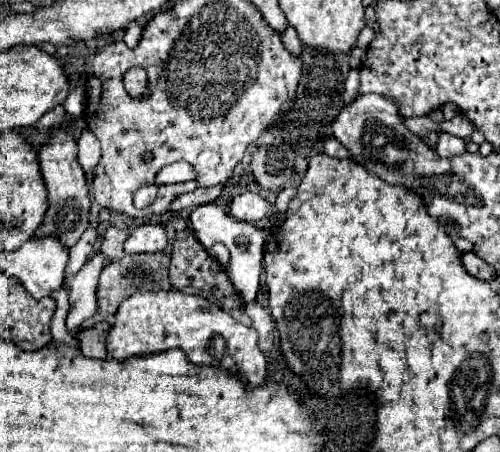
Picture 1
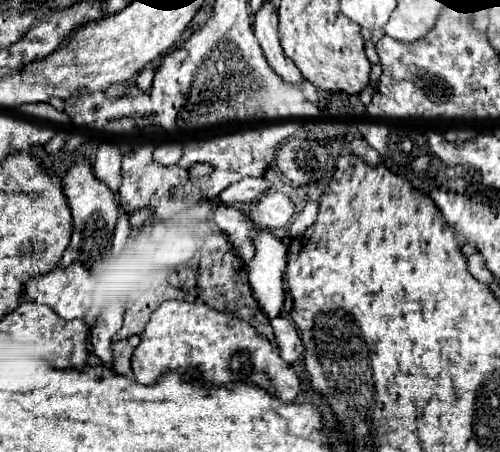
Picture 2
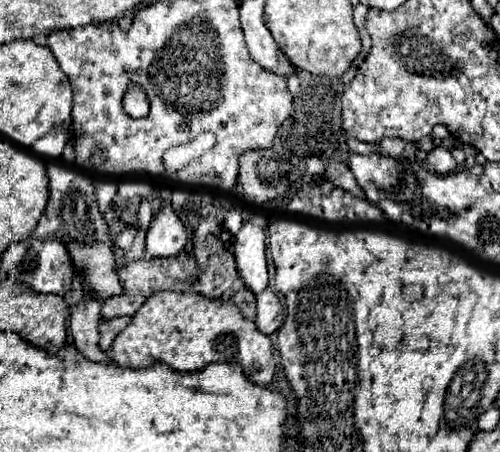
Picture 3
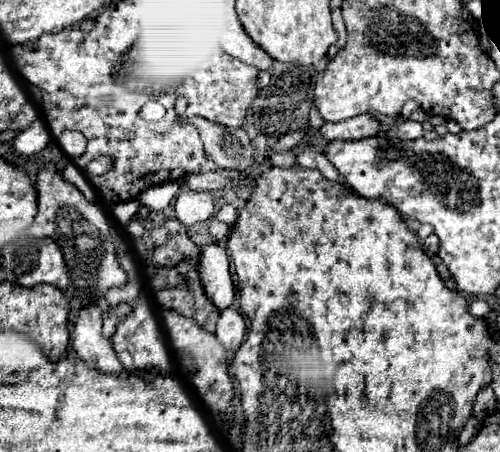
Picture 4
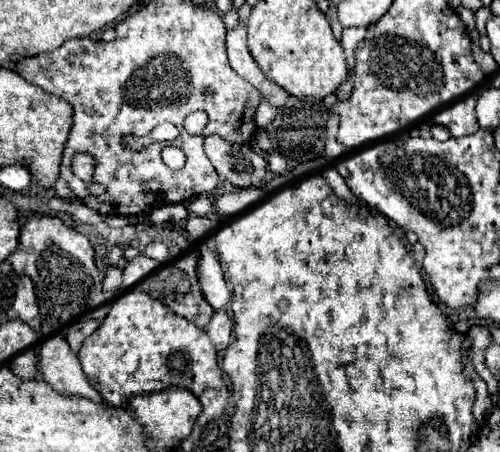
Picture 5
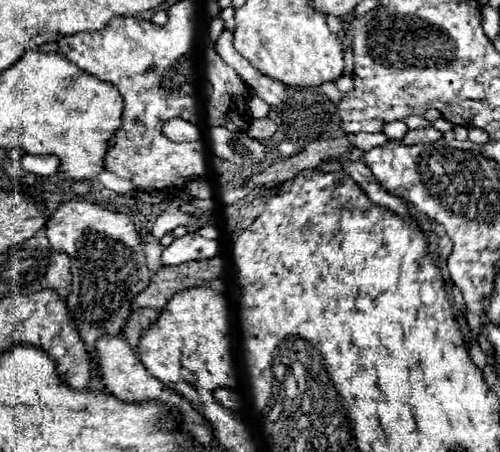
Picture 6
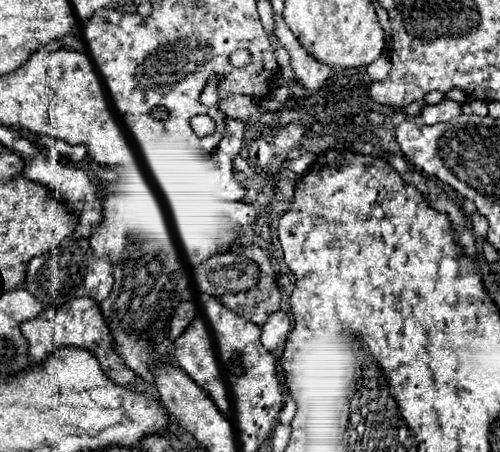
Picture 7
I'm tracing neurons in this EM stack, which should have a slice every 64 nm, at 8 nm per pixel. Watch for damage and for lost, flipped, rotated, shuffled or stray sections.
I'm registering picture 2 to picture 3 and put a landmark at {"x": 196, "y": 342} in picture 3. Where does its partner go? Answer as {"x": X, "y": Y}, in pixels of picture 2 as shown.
{"x": 209, "y": 361}

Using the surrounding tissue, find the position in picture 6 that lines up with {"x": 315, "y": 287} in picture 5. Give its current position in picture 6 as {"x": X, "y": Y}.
{"x": 330, "y": 287}

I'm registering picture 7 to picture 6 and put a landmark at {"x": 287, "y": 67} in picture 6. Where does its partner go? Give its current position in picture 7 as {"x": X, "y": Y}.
{"x": 331, "y": 42}

